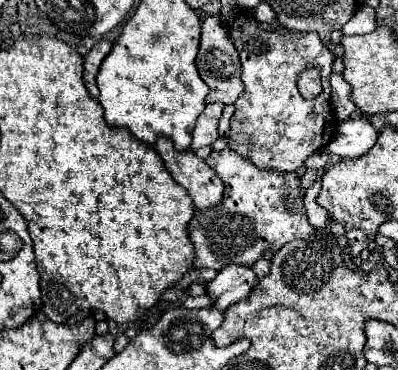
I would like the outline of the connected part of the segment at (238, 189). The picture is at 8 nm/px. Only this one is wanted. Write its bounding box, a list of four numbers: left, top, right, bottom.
[187,150,315,270]

